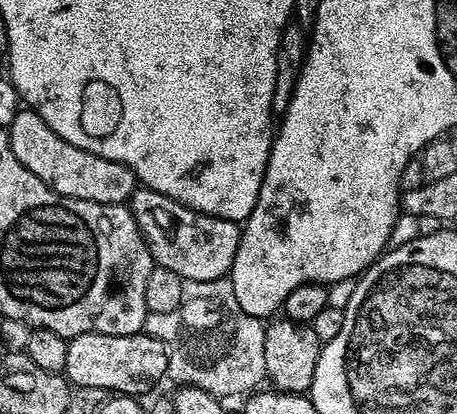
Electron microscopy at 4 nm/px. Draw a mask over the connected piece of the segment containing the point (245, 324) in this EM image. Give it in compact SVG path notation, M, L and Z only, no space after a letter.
M227 278L211 282L190 280L181 285L181 301L175 311L171 314L148 313L145 318L144 331L165 344L169 353L167 376L170 381L174 380L175 385L197 387L216 398L241 395L244 397L260 385L257 384L260 380L266 379L263 358L266 325L260 324L257 320L260 319L254 313L244 312L239 302L235 302L233 284Z

